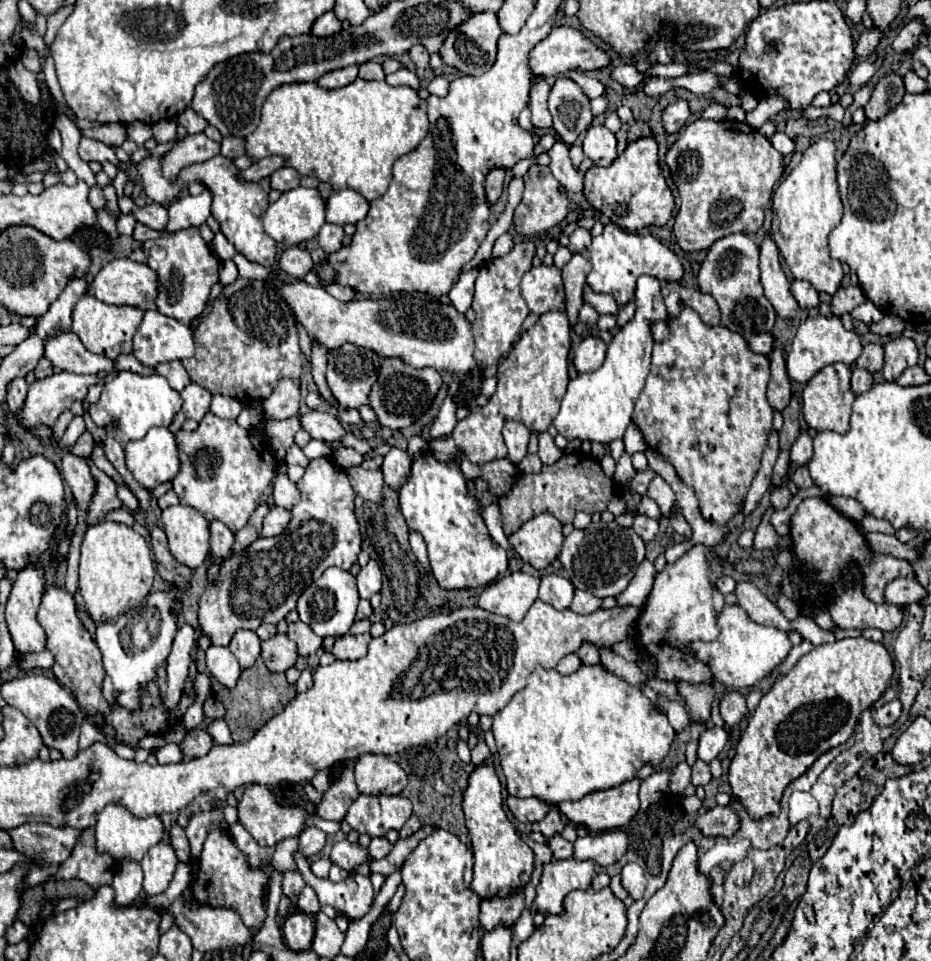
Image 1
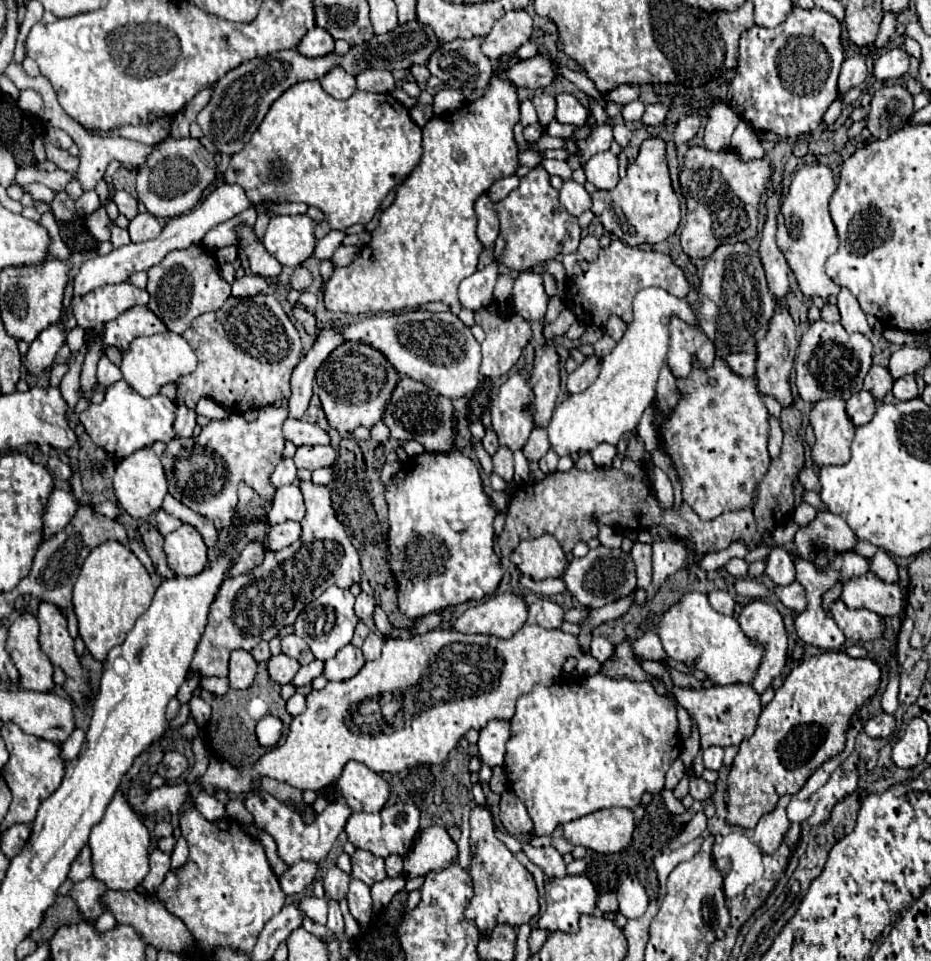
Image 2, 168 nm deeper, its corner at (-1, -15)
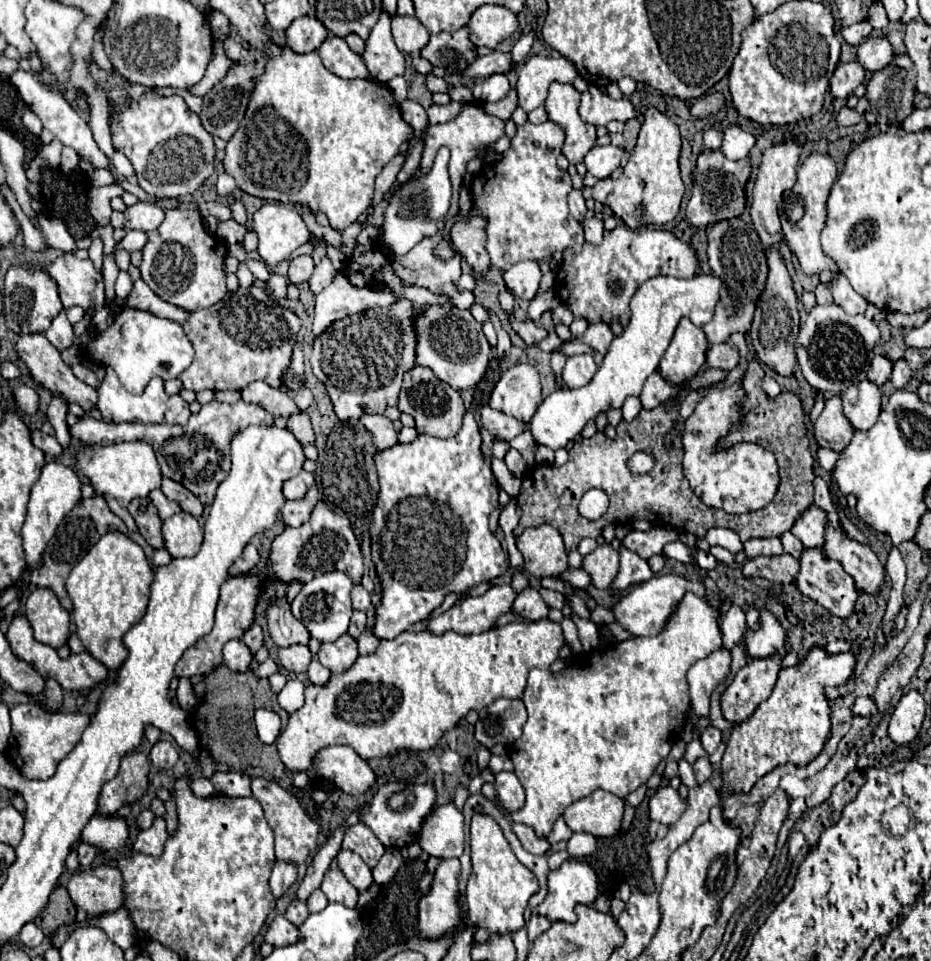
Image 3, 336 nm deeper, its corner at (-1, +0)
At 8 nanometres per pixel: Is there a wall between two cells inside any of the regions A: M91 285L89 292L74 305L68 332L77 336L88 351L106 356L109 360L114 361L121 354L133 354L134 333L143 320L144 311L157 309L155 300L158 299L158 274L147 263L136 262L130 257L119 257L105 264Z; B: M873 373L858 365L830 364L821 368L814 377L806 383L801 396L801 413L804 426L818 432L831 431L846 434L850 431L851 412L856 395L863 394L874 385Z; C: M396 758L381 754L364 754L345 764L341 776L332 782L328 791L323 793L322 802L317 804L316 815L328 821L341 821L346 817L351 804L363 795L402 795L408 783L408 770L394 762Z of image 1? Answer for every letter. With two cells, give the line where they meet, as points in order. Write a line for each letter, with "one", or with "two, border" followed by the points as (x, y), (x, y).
A: two, border (88, 293), (107, 303), (131, 305), (139, 307), (143, 311)
B: two, border (854, 366), (850, 377), (850, 389), (855, 395)
C: two, border (355, 760), (353, 767), (355, 784), (362, 795)

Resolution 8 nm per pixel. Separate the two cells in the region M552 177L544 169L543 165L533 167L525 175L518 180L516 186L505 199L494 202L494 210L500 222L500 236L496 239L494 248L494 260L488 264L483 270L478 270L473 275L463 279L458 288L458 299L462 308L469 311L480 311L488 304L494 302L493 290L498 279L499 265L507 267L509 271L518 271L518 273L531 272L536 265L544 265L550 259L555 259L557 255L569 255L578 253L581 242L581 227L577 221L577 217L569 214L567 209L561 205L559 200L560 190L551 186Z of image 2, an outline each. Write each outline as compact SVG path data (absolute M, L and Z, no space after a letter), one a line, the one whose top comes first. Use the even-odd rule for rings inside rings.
M543 165L533 167L518 180L516 186L505 199L494 202L494 210L500 222L500 238L505 241L505 248L498 257L499 265L507 267L509 271L518 271L518 273L531 272L536 265L544 265L550 259L555 259L557 255L569 255L578 253L581 242L581 227L577 217L569 214L567 209L561 205L559 200L560 190L551 186L552 177L544 169Z
M498 237L495 242L494 260L483 270L478 270L473 275L463 279L458 288L458 299L462 308L469 311L480 311L488 304L494 302L493 290L498 279L499 262L498 257L505 248L505 241Z

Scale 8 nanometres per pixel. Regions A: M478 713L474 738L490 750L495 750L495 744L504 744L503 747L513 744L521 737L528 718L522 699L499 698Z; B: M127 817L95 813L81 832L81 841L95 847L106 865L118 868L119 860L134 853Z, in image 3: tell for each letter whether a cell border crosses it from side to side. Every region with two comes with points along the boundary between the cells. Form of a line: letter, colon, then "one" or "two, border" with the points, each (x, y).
A: one
B: one

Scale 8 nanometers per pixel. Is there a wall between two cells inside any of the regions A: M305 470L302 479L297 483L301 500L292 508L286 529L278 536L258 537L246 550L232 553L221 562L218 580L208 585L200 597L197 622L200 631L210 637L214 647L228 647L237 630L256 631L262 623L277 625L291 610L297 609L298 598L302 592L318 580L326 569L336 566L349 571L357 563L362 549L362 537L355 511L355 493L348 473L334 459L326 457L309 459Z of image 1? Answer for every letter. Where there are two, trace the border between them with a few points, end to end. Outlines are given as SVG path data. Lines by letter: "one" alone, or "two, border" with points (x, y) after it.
A: one

